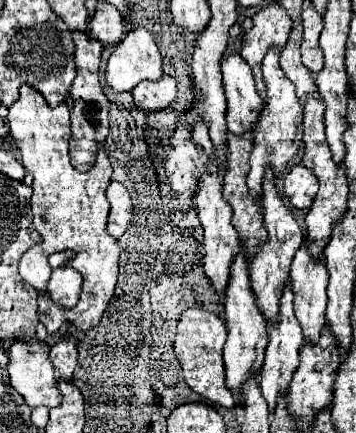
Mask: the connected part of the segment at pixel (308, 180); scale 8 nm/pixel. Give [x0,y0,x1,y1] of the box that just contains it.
[284,163,318,209]

